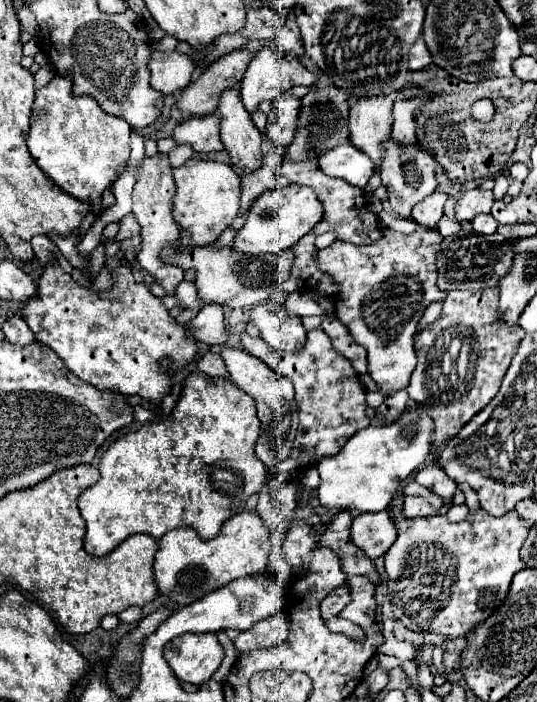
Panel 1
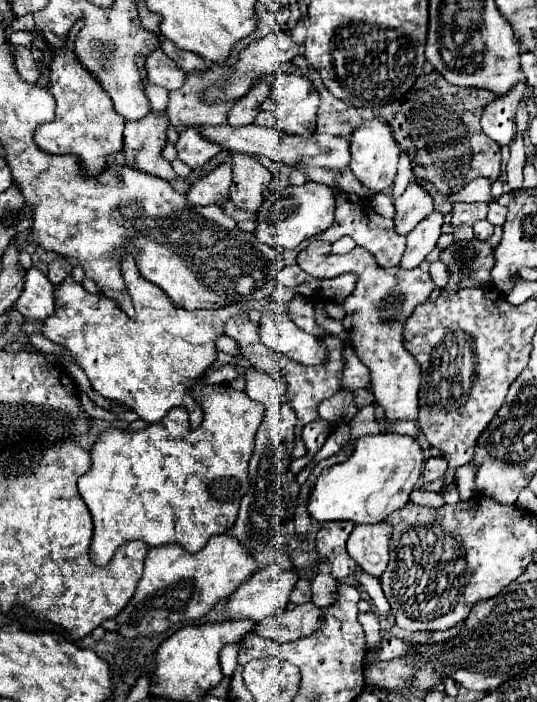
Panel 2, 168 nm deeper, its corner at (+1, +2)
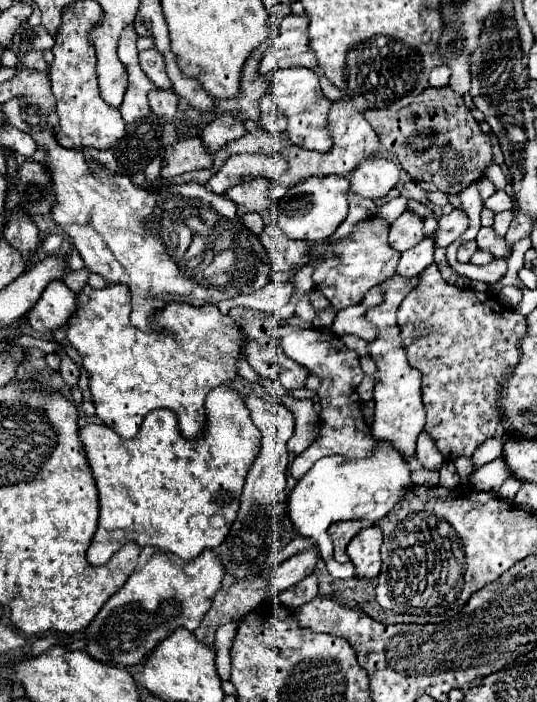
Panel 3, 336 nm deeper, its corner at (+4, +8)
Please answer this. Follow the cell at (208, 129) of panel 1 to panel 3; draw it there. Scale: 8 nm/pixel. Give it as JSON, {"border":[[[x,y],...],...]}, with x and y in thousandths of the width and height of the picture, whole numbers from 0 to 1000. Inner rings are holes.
{"border":[[[350,195],[328,201],[324,209],[309,209],[305,221],[305,238],[298,244],[298,252],[317,255],[361,241],[387,241],[395,238],[395,221],[384,218],[380,204],[372,195]]]}

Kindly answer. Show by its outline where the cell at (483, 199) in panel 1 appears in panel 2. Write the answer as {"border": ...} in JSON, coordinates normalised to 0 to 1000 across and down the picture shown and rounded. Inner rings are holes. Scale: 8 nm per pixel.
{"border":[[[844,289],[844,321],[881,321],[907,309],[907,289]]]}

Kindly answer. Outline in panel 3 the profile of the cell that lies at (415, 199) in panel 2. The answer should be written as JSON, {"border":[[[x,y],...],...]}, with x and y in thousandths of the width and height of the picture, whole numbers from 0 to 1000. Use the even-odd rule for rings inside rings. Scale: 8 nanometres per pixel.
{"border":[[[752,301],[730,321],[726,321],[726,352],[741,360],[760,358],[790,338],[786,329],[786,309],[767,301]]]}

